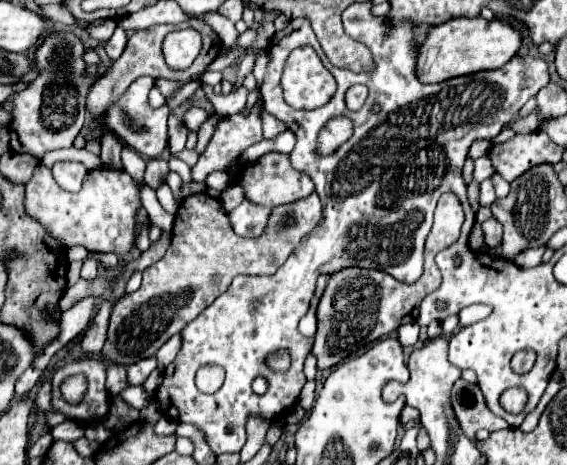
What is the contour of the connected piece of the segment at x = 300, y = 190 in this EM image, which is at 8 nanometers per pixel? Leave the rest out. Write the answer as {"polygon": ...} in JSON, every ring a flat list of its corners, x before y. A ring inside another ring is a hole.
{"polygon":[[268,153,262,155,258,161,250,163,246,169,242,169,236,177,236,183,244,185,246,189,246,199,264,205,264,207,278,207,278,205,286,205,290,201,300,201,302,197,308,197,314,191,314,183,310,181,310,177,306,173,296,171,290,165,290,155,286,153]]}

